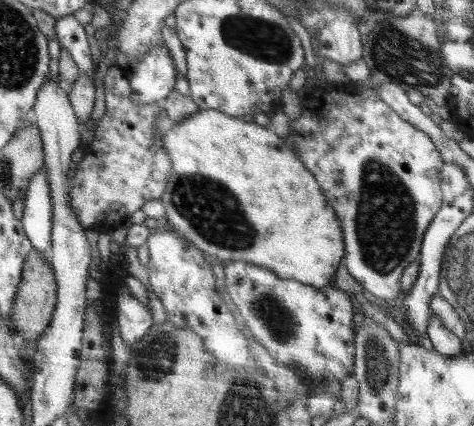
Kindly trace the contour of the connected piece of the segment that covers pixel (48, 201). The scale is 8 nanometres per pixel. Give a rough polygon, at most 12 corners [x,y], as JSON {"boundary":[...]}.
{"boundary":[[48,168],[31,178],[23,227],[49,260],[54,202]]}

